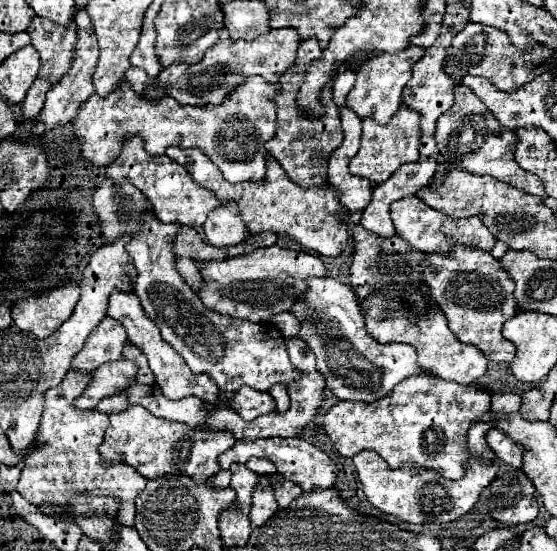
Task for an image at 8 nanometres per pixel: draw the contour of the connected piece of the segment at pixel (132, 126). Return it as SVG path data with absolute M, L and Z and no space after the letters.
M248 78L242 82L234 94L230 94L222 104L214 108L196 108L196 106L182 106L174 98L166 96L160 102L148 102L132 92L132 86L128 82L116 86L112 94L106 98L100 98L98 94L92 94L88 102L80 108L78 116L74 118L74 134L82 142L82 156L90 160L92 164L110 164L116 154L120 154L122 140L126 136L138 134L146 140L148 154L160 156L168 146L182 146L182 148L200 148L224 174L228 182L244 182L244 180L262 180L266 174L266 166L262 162L262 146L274 138L276 134L276 84L268 84L262 78Z

